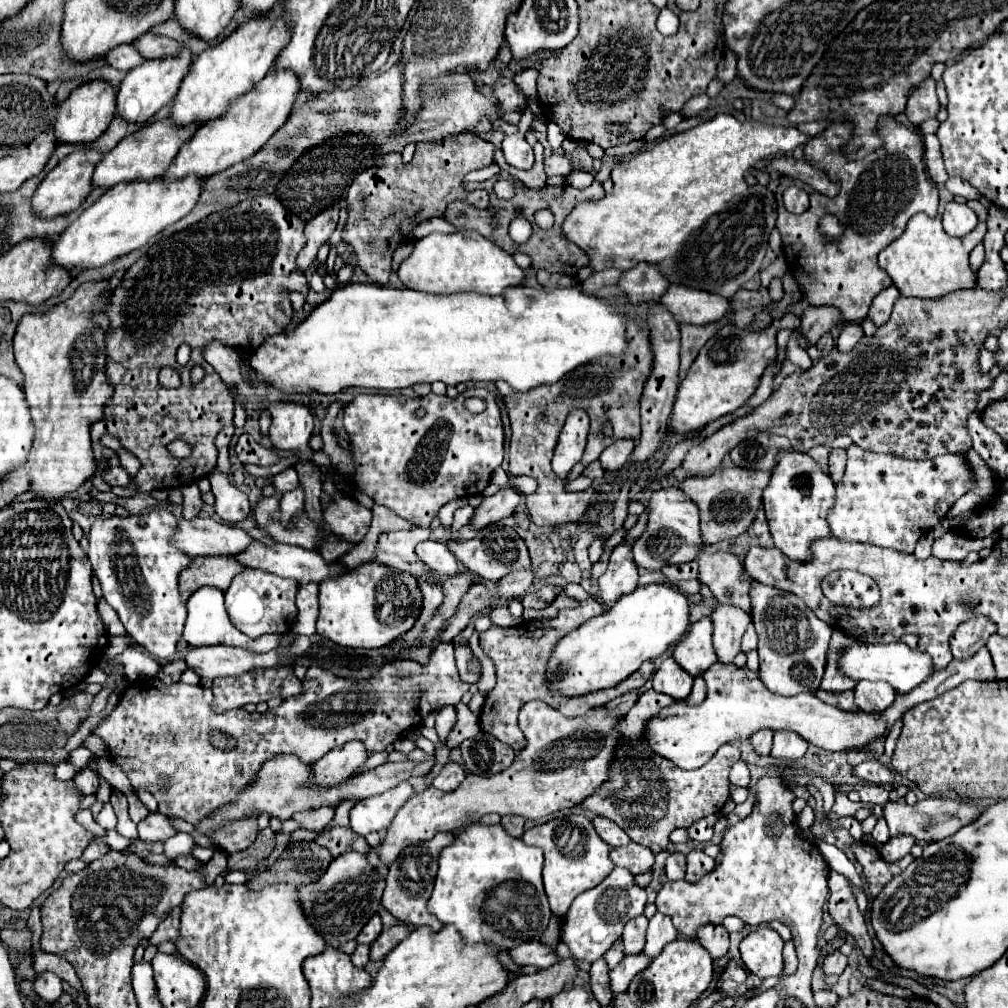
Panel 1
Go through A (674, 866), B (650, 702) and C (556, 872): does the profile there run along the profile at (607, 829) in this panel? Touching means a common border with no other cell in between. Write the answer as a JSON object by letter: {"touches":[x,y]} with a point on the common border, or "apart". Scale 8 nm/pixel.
{"A":"apart","B":{"touches":[617,825]},"C":{"touches":[599,835]}}

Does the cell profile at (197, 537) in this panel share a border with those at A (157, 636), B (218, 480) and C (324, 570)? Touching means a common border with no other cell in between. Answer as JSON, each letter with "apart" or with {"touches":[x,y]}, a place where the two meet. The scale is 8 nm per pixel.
{"A":{"touches":[176,545]},"B":{"touches":[227,522]},"C":{"touches":[244,549]}}

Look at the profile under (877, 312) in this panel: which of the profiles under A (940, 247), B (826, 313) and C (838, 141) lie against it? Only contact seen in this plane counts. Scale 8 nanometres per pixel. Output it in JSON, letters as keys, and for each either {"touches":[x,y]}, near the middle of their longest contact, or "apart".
{"A":{"touches":[897,289]},"B":"apart","C":{"touches":[875,296]}}

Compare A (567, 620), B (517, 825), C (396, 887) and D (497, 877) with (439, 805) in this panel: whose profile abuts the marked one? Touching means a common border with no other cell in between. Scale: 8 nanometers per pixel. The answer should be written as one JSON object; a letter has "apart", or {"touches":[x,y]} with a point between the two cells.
{"A":{"touches":[551,707]},"B":{"touches":[515,814]},"C":{"touches":[422,841]},"D":{"touches":[468,825]}}

